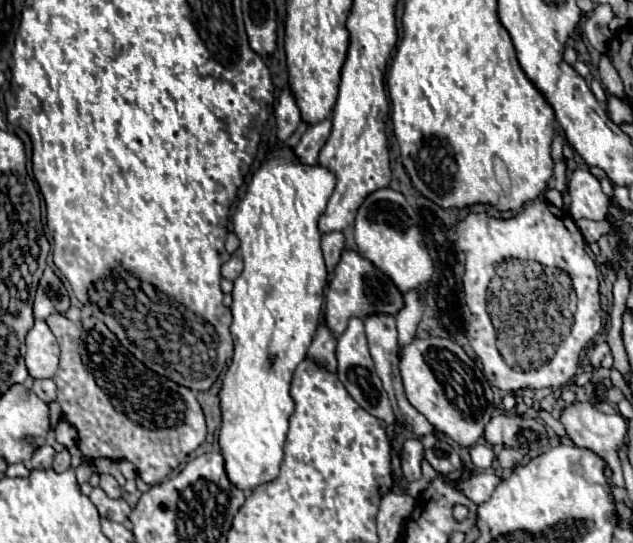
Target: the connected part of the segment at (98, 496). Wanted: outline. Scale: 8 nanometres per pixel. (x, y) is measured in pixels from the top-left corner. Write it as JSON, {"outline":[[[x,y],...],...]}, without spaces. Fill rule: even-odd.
{"outline":[[[100,487],[92,489],[90,493],[90,501],[96,505],[96,509],[100,511],[100,517],[104,519],[114,519],[118,523],[122,523],[128,515],[130,515],[130,507],[124,499],[110,499]]]}

